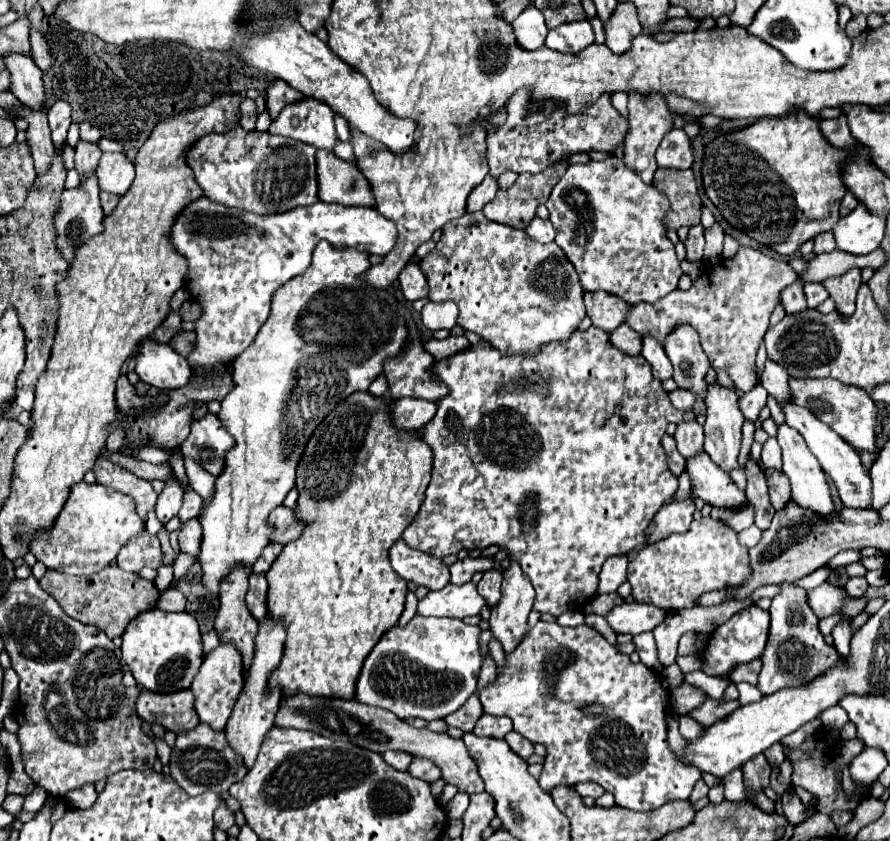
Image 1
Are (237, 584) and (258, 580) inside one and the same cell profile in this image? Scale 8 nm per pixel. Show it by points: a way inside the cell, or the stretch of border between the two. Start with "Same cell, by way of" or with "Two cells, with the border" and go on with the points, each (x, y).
Two cells, with the border (248, 573), (249, 586), (248, 591), (245, 595), (246, 606), (248, 607), (248, 610), (252, 613), (252, 616), (259, 621)

